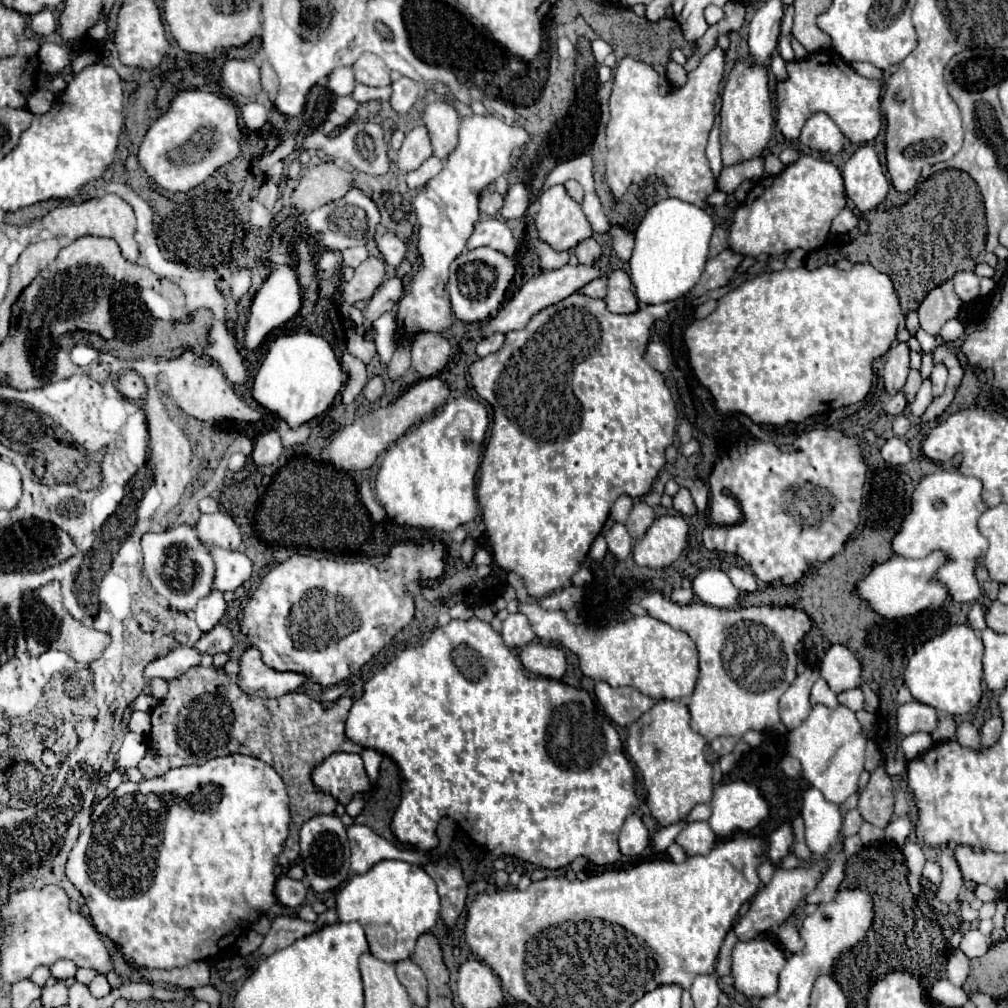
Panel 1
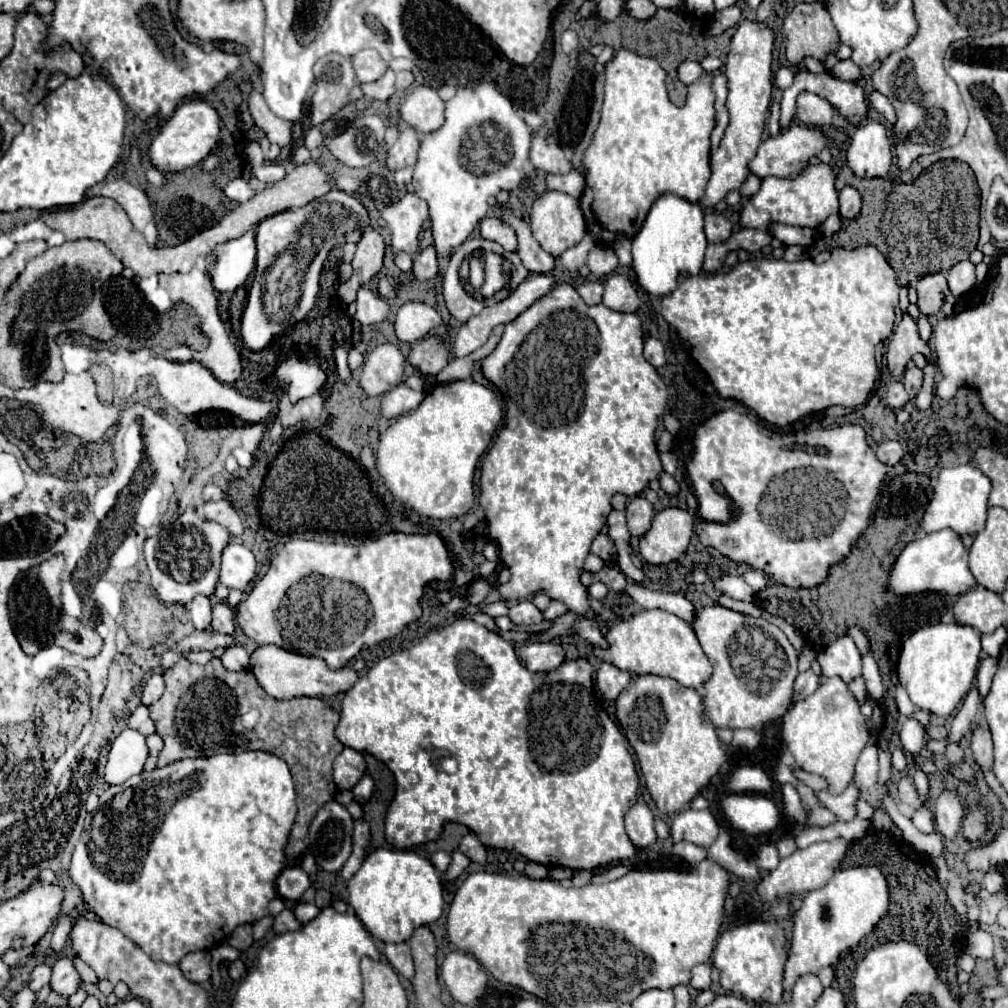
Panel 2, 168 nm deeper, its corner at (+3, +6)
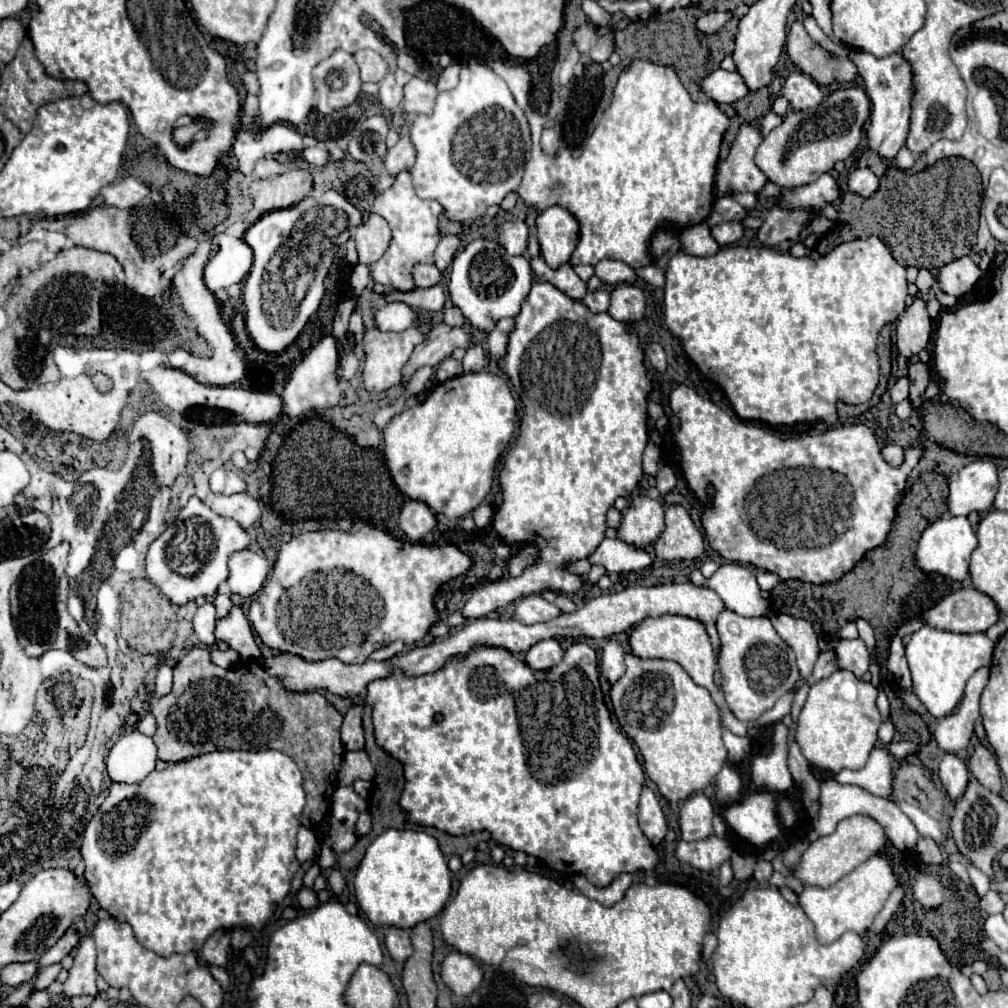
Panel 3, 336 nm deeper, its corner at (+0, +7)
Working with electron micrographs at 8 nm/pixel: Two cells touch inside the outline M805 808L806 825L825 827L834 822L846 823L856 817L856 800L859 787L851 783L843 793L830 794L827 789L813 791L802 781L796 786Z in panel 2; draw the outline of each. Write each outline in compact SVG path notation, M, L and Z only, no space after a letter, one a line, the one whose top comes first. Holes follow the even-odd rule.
M799 781L796 790L800 794L801 801L805 808L806 825L825 827L838 821L827 808L821 805L821 802L819 802L816 796L816 791L813 791L812 788L809 788L806 784L802 784L802 781Z
M851 783L843 793L837 795L830 794L827 789L816 791L816 796L824 808L836 817L840 823L854 820L856 817L856 800L860 795L859 787Z

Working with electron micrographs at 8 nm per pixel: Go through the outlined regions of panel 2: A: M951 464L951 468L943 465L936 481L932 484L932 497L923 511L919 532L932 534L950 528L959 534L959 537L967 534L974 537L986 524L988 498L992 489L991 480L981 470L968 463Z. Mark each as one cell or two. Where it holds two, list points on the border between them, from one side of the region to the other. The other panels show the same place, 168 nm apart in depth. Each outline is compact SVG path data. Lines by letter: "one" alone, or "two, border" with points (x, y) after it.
A: one

